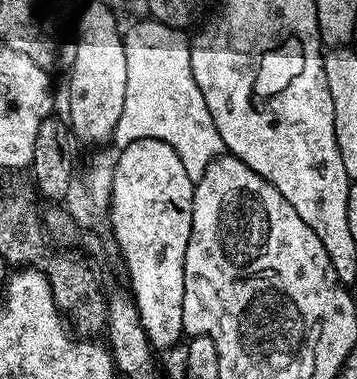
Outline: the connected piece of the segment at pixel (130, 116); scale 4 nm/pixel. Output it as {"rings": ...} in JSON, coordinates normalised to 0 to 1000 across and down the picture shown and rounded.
{"rings":[[[434,50],[384,53],[345,90],[353,135],[353,261],[342,261],[342,303],[311,356],[328,385],[345,388],[387,367],[454,367],[454,377],[476,377],[487,388],[499,420],[510,420],[510,441],[521,441],[521,462],[532,462],[541,483],[571,456],[577,441],[605,414],[630,401],[622,367],[611,356],[611,335],[599,335],[599,314],[588,303],[588,282],[577,282],[577,261],[566,261],[566,240],[555,240],[555,219],[543,219],[543,187],[532,177],[532,98],[518,79],[490,77]]]}

